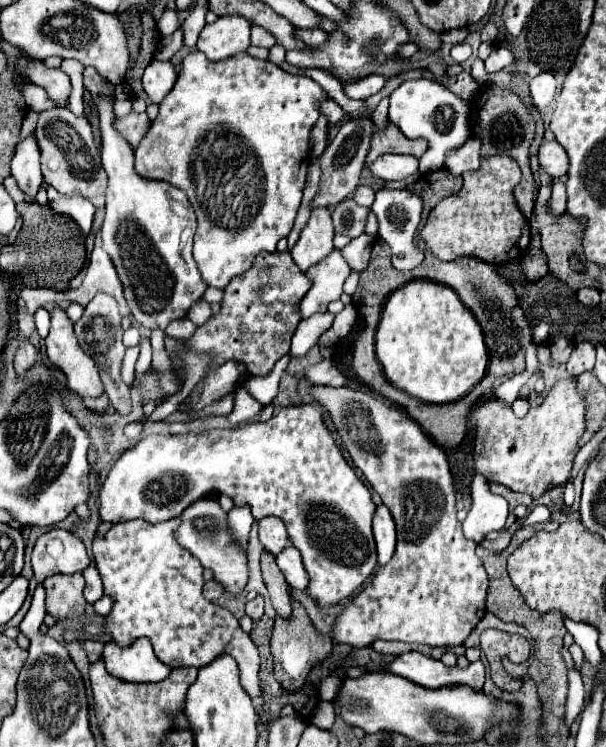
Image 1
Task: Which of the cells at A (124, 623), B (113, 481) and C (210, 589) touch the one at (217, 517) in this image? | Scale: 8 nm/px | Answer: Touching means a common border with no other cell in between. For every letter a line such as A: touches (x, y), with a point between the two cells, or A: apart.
A: touches (186, 548)
B: touches (194, 502)
C: touches (220, 583)

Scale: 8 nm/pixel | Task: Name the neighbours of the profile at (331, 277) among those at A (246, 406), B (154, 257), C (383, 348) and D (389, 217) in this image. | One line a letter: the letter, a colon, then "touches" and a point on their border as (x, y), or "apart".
A: apart
B: apart
C: apart
D: apart

